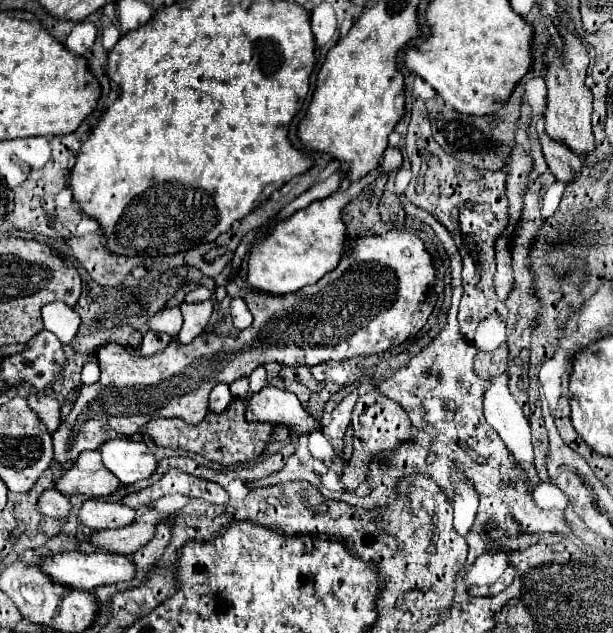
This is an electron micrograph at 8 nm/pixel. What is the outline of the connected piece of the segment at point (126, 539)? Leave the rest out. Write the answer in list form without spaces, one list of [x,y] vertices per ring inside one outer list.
[[[148,510],[144,514],[138,516],[138,520],[130,526],[124,526],[124,528],[116,528],[116,530],[100,530],[96,532],[90,542],[96,544],[96,546],[102,546],[106,550],[112,550],[116,554],[134,554],[138,548],[146,546],[154,532],[156,532],[156,526],[166,520],[168,516],[158,512],[158,510]]]

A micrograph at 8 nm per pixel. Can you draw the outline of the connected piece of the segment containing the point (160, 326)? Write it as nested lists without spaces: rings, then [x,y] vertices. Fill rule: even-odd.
[[[164,308],[162,312],[158,312],[150,322],[148,322],[150,330],[154,332],[166,332],[170,336],[178,336],[180,328],[182,328],[182,314],[180,308]]]

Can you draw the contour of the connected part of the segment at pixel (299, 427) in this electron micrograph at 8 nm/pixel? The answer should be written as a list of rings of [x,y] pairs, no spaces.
[[[266,386],[258,394],[252,394],[248,398],[246,408],[246,420],[250,422],[272,422],[276,426],[286,424],[298,434],[310,434],[314,430],[320,430],[320,420],[312,418],[298,402],[298,398],[288,392],[280,390],[276,386]]]

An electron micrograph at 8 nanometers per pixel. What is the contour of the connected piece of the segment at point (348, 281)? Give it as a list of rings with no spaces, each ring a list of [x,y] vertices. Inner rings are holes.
[[[392,230],[382,236],[356,236],[350,240],[350,246],[344,252],[340,264],[322,280],[318,280],[318,284],[284,296],[268,296],[266,292],[250,290],[244,296],[244,302],[248,304],[254,322],[238,336],[200,334],[186,346],[178,344],[178,340],[172,338],[162,352],[146,358],[118,344],[102,346],[96,354],[98,366],[102,370],[100,380],[96,384],[84,384],[80,388],[74,408],[70,410],[66,420],[62,420],[60,428],[52,434],[54,462],[60,466],[72,464],[84,450],[98,450],[106,440],[130,438],[152,418],[176,416],[186,424],[198,424],[208,412],[208,394],[216,384],[232,384],[242,376],[250,376],[250,372],[260,364],[278,362],[284,366],[316,366],[330,360],[344,362],[356,356],[380,354],[394,346],[400,346],[424,328],[428,316],[433,312],[438,300],[436,293],[430,289],[434,282],[436,266],[424,242],[416,234]]]

